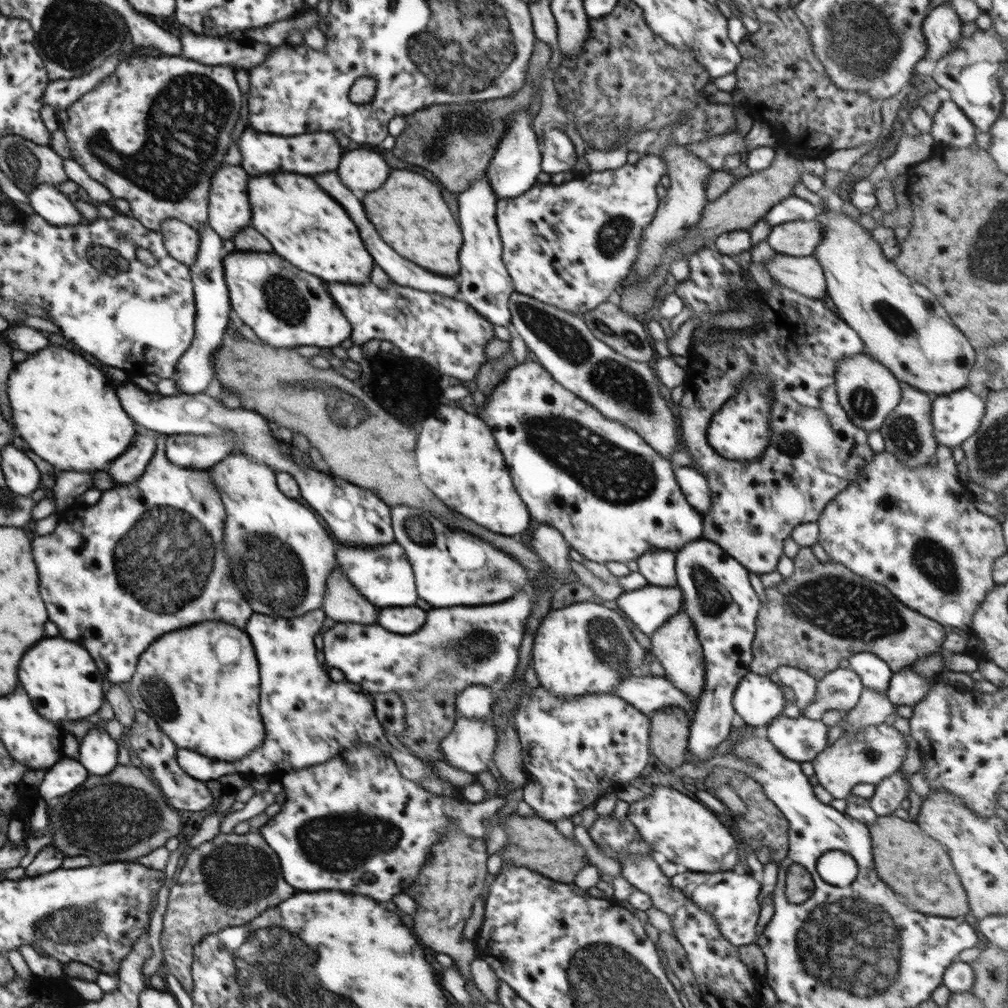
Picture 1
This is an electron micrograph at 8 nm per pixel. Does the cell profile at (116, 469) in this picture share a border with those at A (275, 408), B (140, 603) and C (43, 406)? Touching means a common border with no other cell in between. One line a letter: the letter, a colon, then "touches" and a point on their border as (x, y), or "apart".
A: apart
B: touches (144, 468)
C: touches (130, 444)

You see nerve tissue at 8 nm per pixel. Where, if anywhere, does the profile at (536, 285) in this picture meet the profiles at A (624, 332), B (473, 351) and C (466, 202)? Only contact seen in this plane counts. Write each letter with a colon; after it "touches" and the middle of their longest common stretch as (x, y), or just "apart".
A: touches (596, 307)
B: apart
C: touches (502, 248)

